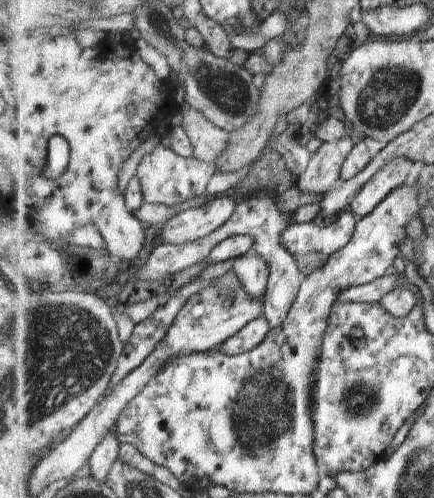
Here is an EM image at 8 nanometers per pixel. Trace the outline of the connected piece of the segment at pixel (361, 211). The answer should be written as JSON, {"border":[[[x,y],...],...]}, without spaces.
{"border":[[[407,157],[396,158],[358,192],[351,202],[351,210],[358,220],[368,217],[394,190],[407,182],[413,163]]]}

